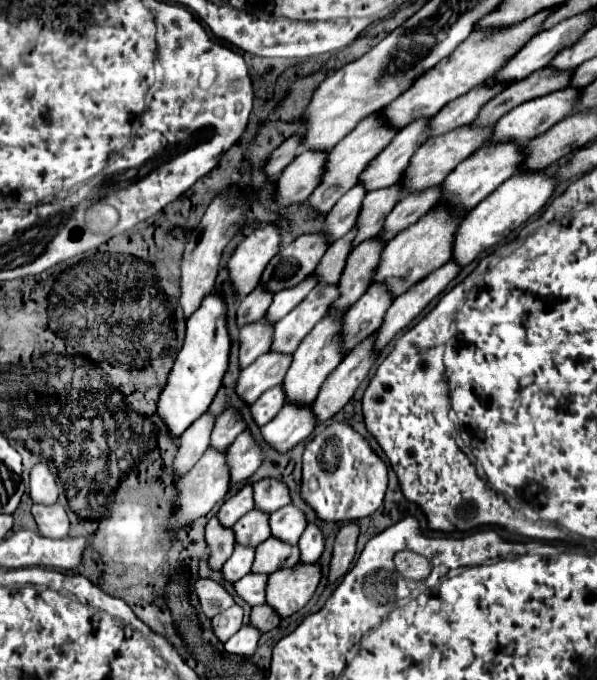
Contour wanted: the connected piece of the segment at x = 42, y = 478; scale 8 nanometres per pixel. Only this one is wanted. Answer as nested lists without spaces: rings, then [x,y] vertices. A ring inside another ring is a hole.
[[[39,461],[31,469],[29,495],[35,503],[43,503],[43,505],[57,503],[57,483],[55,483],[55,477],[53,477],[51,469],[43,461]]]

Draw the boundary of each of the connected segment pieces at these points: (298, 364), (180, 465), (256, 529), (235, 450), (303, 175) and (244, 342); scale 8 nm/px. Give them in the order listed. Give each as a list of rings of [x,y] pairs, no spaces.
[[[329,309],[327,315],[303,337],[303,341],[299,343],[299,347],[293,353],[293,363],[283,379],[283,389],[285,389],[287,401],[293,401],[293,403],[315,401],[323,381],[343,361],[343,349],[339,349],[339,325],[343,325],[343,313],[339,309]]]
[[[207,411],[203,413],[203,417],[195,419],[193,425],[179,437],[181,447],[179,447],[175,465],[173,465],[177,477],[183,477],[205,453],[209,439],[211,439],[211,425],[215,425],[215,415]]]
[[[251,509],[249,513],[245,513],[235,525],[235,539],[239,545],[251,545],[257,547],[259,543],[263,543],[267,537],[271,537],[271,527],[267,525],[269,515],[267,513],[259,513],[259,509]]]
[[[245,429],[227,449],[227,463],[231,467],[231,485],[251,477],[263,463],[263,449],[249,429]]]
[[[301,151],[277,179],[277,199],[283,205],[307,199],[321,181],[323,165],[327,165],[327,153]]]
[[[265,317],[259,321],[253,321],[251,325],[243,325],[239,335],[241,337],[241,349],[239,349],[241,369],[251,365],[259,355],[269,351],[271,329],[275,329],[275,325],[271,321],[265,321]]]

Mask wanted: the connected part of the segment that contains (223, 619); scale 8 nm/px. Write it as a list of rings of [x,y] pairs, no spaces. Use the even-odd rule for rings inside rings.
[[[233,605],[231,609],[213,617],[213,631],[221,641],[227,641],[233,633],[237,633],[241,625],[243,625],[243,607],[239,605]]]

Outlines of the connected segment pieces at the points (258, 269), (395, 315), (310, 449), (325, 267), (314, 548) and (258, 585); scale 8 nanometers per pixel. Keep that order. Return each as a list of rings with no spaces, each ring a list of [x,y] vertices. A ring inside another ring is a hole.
[[[269,223],[263,229],[251,231],[243,243],[235,249],[231,261],[229,261],[229,275],[235,285],[235,289],[243,295],[251,293],[255,285],[259,283],[259,277],[271,257],[279,253],[283,235],[277,225]]]
[[[449,259],[443,269],[437,269],[431,273],[431,277],[425,277],[415,285],[415,289],[407,289],[403,297],[397,297],[387,311],[383,325],[379,327],[379,337],[375,341],[375,349],[383,349],[397,331],[405,329],[437,295],[445,291],[445,287],[461,273],[461,267],[455,259]]]
[[[329,421],[329,425],[305,445],[301,497],[315,509],[321,521],[359,521],[381,507],[385,489],[387,465],[347,421]]]
[[[355,227],[351,229],[351,233],[347,233],[327,249],[327,253],[323,255],[323,259],[315,269],[319,281],[327,281],[327,283],[339,281],[339,273],[343,273],[343,265],[347,263],[353,241],[355,241]]]
[[[309,523],[303,537],[299,539],[299,549],[301,549],[301,561],[303,563],[315,563],[319,561],[325,545],[325,535],[319,525]]]
[[[247,573],[235,583],[235,591],[249,603],[259,605],[265,603],[265,589],[267,589],[267,577],[261,573]]]

